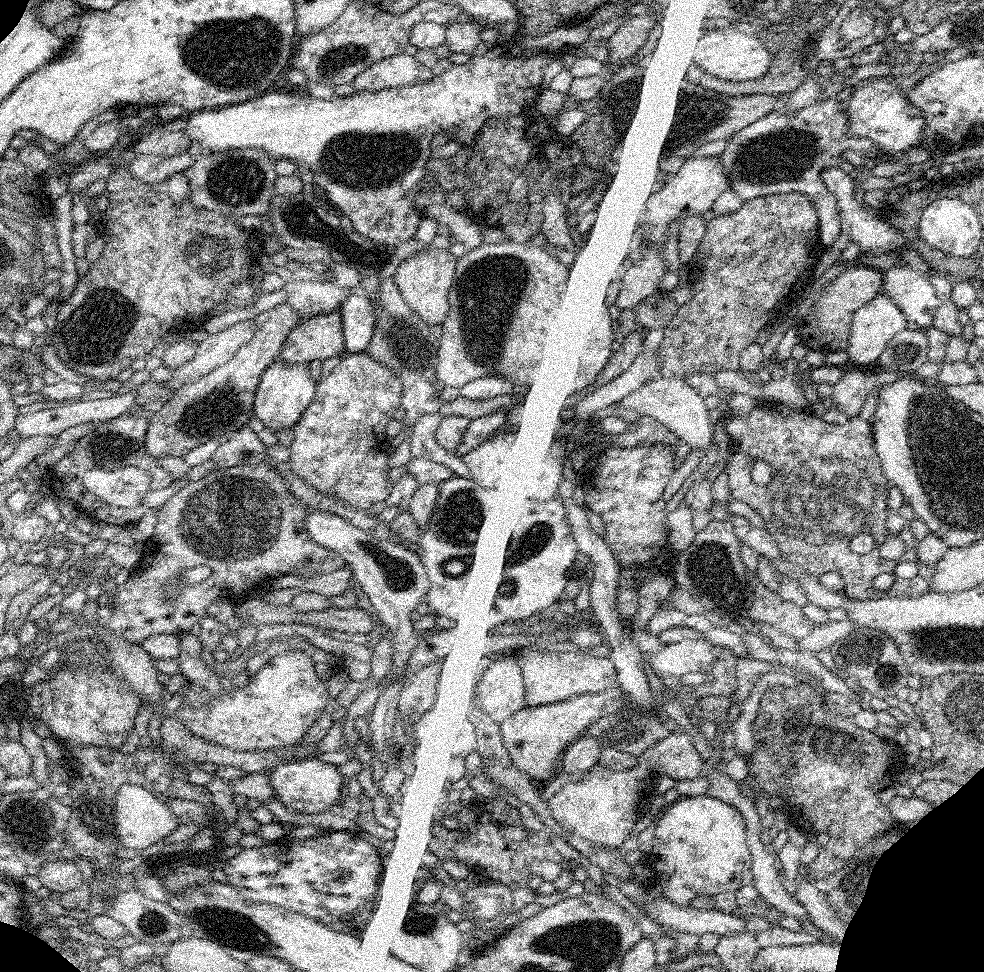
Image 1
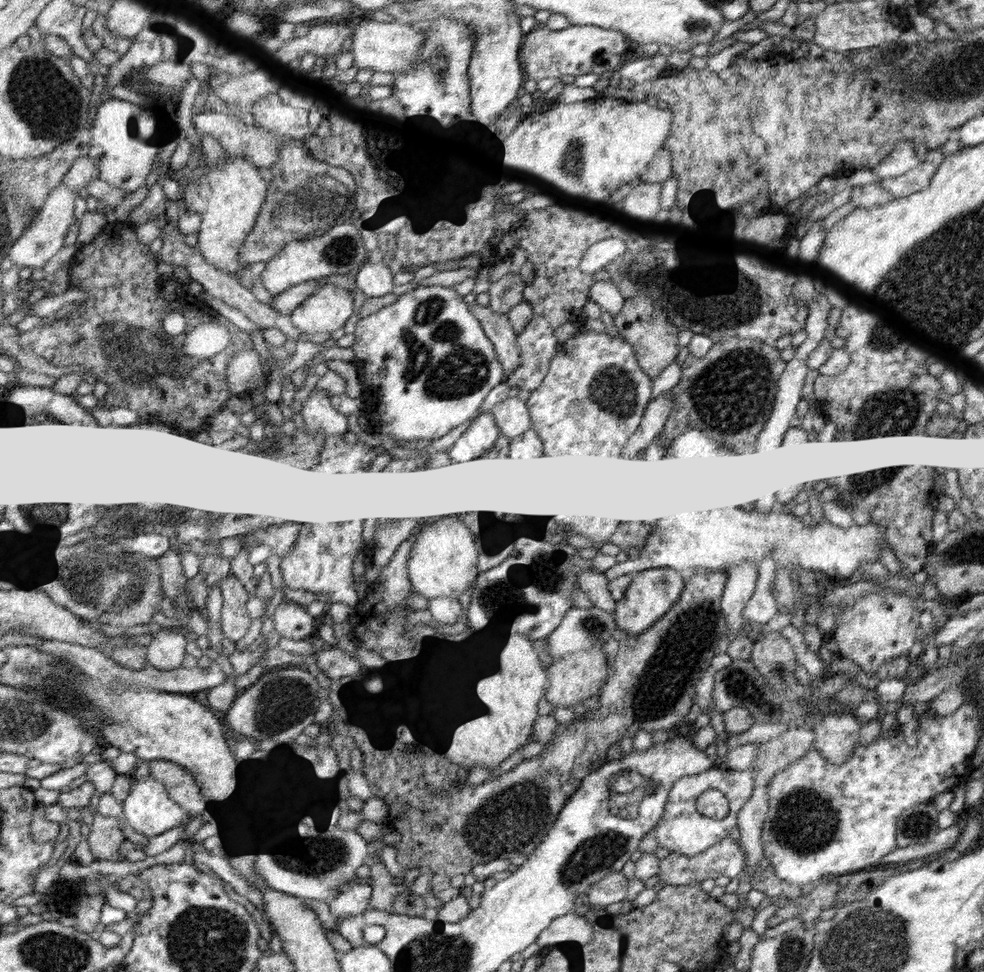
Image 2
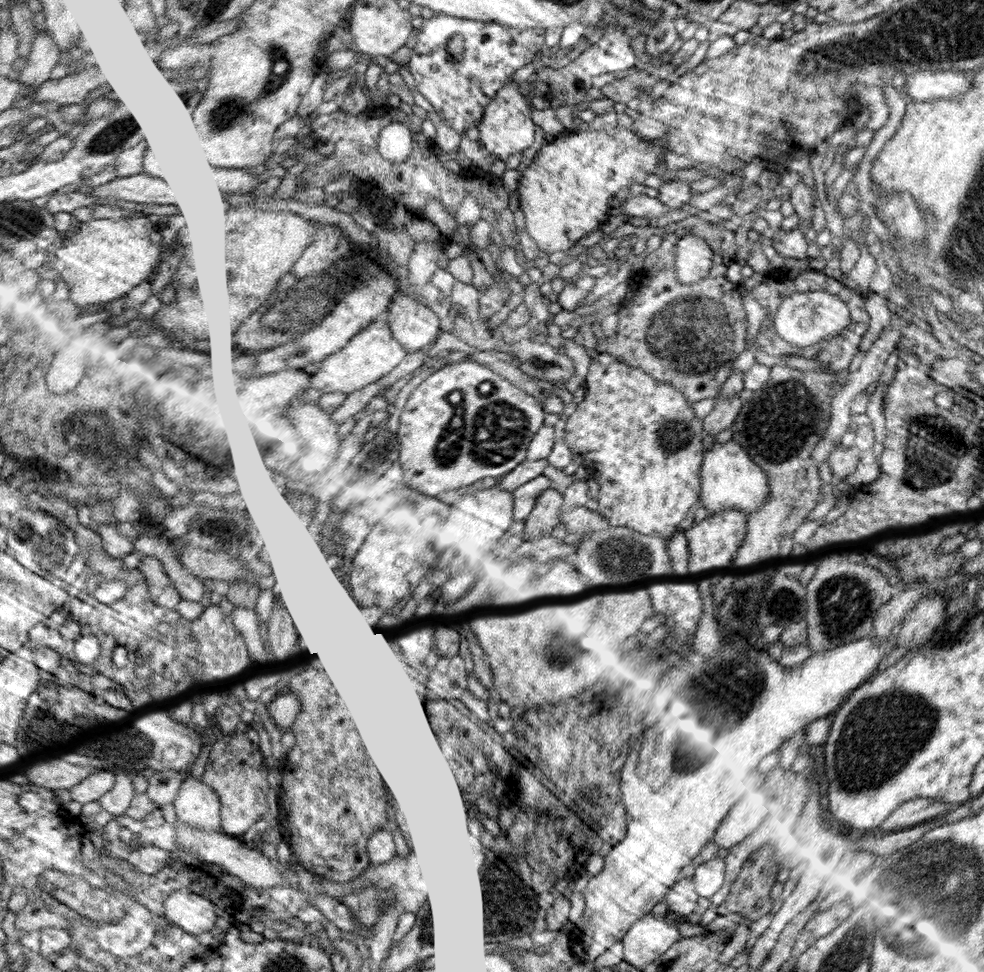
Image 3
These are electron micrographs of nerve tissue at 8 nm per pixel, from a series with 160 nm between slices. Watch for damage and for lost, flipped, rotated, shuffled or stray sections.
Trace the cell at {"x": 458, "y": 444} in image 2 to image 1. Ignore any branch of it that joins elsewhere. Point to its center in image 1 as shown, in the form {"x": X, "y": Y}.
{"x": 477, "y": 429}

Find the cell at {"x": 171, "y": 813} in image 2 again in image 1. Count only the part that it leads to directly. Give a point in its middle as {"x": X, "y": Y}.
{"x": 873, "y": 324}

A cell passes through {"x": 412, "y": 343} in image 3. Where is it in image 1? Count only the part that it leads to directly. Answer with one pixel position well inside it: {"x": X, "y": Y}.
{"x": 500, "y": 692}

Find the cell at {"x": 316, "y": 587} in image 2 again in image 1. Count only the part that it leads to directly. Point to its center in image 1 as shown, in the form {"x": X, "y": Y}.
{"x": 624, "y": 485}

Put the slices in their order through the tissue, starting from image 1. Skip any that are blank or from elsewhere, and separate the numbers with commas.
1, 3, 2

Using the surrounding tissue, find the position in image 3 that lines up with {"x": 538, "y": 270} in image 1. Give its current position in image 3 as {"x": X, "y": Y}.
{"x": 529, "y": 672}

